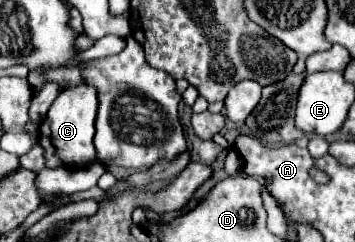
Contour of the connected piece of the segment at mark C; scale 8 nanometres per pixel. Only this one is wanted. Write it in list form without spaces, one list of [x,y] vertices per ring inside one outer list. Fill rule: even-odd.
[[[90,85],[60,89],[58,97],[48,109],[48,117],[40,125],[40,145],[46,151],[46,167],[84,167],[96,161],[96,149],[92,143],[94,121],[98,111],[98,93]]]

